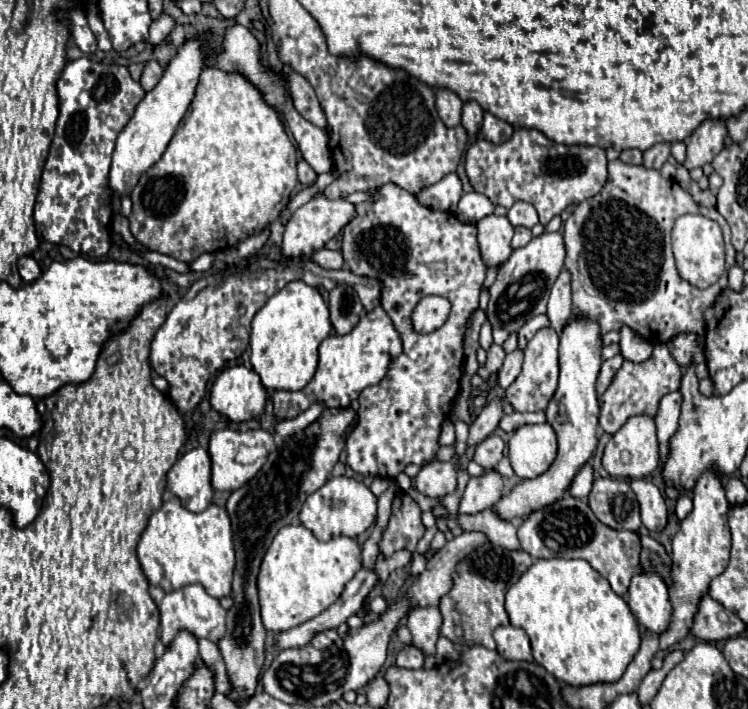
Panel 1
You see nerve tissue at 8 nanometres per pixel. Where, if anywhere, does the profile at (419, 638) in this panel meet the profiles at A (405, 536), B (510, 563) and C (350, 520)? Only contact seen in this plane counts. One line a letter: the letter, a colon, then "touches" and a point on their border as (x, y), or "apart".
A: apart
B: touches (442, 619)
C: apart

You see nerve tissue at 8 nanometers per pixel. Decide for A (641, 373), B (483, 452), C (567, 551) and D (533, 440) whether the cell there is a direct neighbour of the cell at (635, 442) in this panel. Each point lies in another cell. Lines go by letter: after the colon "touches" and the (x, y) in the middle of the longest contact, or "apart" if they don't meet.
A: touches (631, 417)
B: apart
C: apart
D: apart

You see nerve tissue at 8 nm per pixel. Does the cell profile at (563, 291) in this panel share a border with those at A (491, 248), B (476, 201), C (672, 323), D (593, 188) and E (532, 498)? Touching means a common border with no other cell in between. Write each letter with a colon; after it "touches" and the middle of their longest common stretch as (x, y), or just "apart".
A: apart
B: apart
C: touches (570, 291)
D: apart
E: touches (566, 325)

